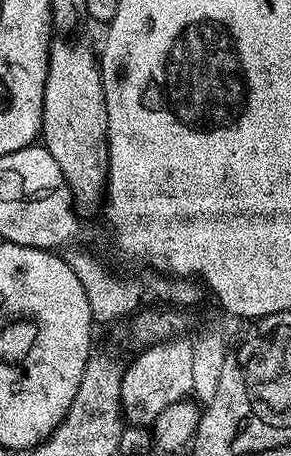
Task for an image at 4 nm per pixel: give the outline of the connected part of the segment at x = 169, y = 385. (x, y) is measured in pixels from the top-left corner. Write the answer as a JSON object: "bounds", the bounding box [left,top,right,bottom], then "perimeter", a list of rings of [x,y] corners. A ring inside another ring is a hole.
{"bounds":[121,337,193,428],"perimeter":[[[187,337],[166,339],[164,343],[155,343],[152,347],[142,348],[139,356],[130,364],[126,364],[121,381],[121,405],[123,418],[130,426],[150,428],[155,419],[169,409],[169,405],[177,405],[177,401],[188,398],[193,389],[193,349],[192,340]]]}

